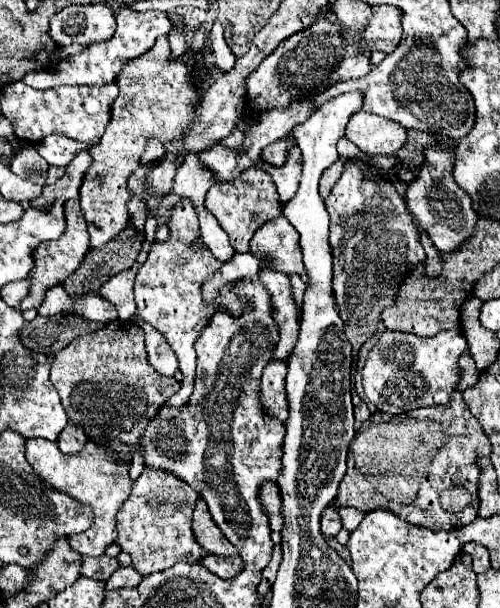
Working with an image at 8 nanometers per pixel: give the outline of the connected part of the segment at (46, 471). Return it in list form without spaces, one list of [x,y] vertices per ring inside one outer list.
[[[29,438],[25,442],[25,454],[41,480],[61,492],[67,492],[69,496],[73,496],[73,500],[79,500],[79,504],[91,506],[95,512],[93,526],[69,538],[71,548],[89,556],[105,554],[107,546],[117,540],[117,512],[121,504],[129,498],[133,488],[133,480],[129,478],[131,464],[125,462],[117,452],[113,452],[105,444],[97,444],[93,440],[85,444],[81,454],[67,456],[57,448],[55,442],[49,442],[45,438]]]

